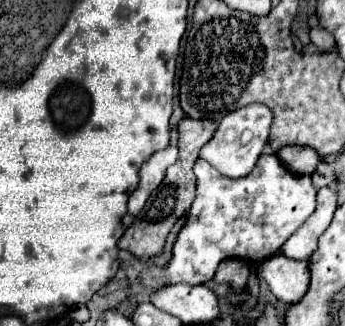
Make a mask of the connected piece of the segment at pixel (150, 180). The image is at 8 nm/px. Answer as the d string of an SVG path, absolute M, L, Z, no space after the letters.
M170 145L170 147L154 153L142 165L142 169L140 169L140 185L128 199L128 213L130 215L138 215L138 211L144 207L144 203L148 201L152 191L160 187L160 183L162 183L162 179L166 175L166 169L170 165L174 165L176 159L178 159L178 149Z

